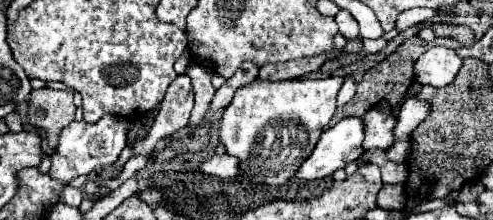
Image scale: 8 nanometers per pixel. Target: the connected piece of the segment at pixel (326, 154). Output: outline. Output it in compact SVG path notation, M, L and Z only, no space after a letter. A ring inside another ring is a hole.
M345 117L345 119L341 119L337 125L329 127L321 135L321 139L319 139L317 147L313 149L311 157L299 167L297 177L299 179L323 179L323 177L329 177L335 169L341 169L349 161L355 161L357 157L363 155L363 147L361 147L363 139L365 139L365 123L363 123L361 117Z

